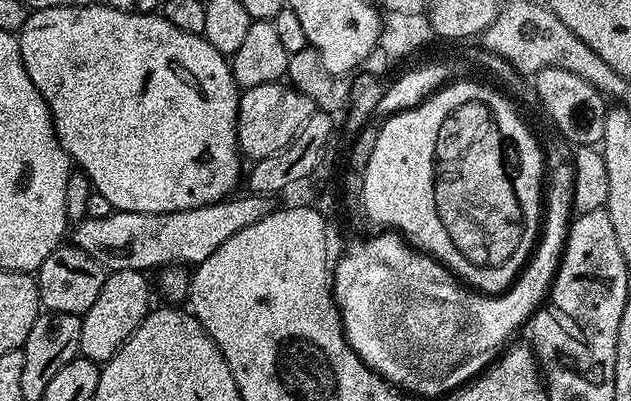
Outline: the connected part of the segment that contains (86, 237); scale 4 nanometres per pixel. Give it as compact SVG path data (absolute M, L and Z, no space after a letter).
M244 195L245 197L230 196L228 199L218 200L215 205L204 205L203 207L195 207L187 211L175 211L174 213L123 213L115 211L106 217L90 217L86 216L85 220L78 221L72 226L71 241L77 248L87 251L87 255L91 255L91 259L95 259L95 263L99 263L107 271L116 271L118 269L139 269L142 271L160 270L162 267L196 267L201 264L203 259L207 259L216 249L223 247L223 243L227 243L227 239L231 239L231 235L235 235L239 231L243 231L243 227L251 227L251 223L259 223L259 219L263 219L271 211L270 198L265 195Z

